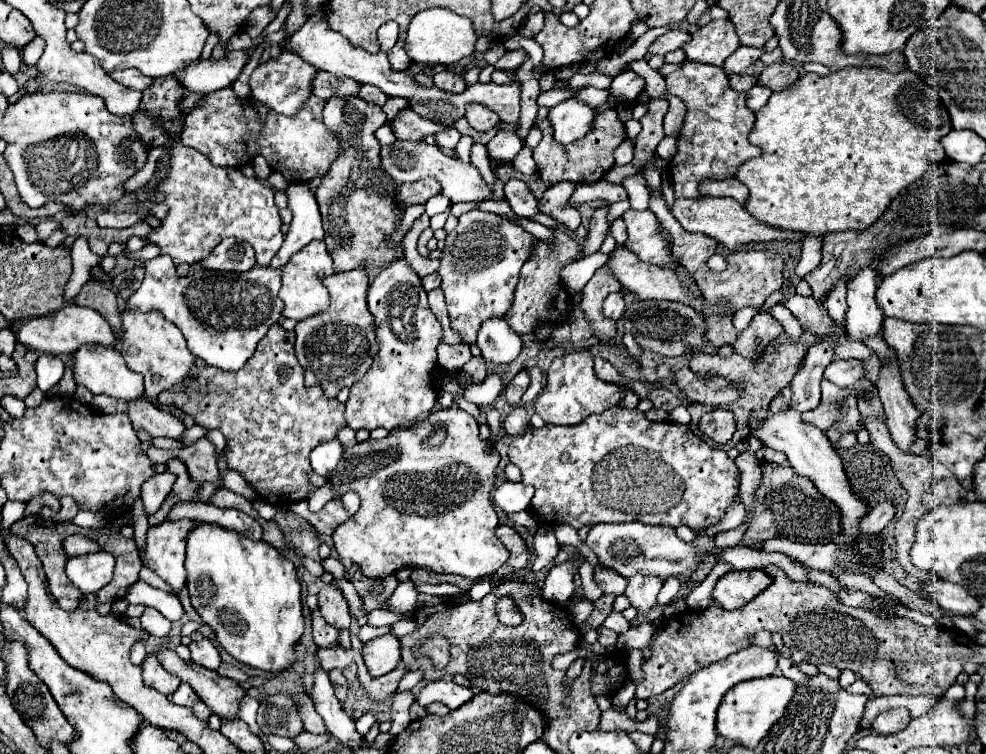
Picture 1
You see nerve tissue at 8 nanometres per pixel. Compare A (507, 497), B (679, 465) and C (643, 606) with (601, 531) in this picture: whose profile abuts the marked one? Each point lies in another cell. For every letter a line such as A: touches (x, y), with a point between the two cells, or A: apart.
A: apart
B: touches (634, 521)
C: touches (647, 575)

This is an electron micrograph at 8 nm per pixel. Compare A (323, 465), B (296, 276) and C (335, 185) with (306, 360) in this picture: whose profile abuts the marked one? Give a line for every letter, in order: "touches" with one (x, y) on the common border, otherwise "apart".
A: apart
B: touches (328, 296)
C: touches (349, 270)

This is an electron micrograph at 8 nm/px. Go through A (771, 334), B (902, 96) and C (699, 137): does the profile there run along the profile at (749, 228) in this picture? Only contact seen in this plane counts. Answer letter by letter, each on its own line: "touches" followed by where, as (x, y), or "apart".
A: apart
B: touches (771, 224)
C: touches (689, 198)

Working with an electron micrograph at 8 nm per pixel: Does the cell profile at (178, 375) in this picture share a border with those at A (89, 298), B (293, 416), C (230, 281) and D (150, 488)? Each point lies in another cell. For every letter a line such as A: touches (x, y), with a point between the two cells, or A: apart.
A: touches (122, 327)
B: touches (179, 384)
C: touches (171, 323)
D: apart

